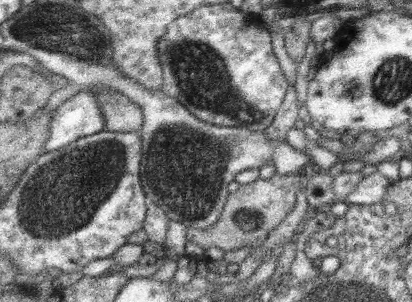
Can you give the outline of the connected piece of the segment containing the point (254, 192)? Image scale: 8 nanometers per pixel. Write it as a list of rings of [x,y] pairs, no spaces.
[[[298,173],[286,176],[274,174],[268,179],[258,178],[248,185],[241,185],[237,191],[229,194],[222,218],[214,226],[188,229],[187,238],[203,249],[212,246],[224,251],[244,247],[258,248],[294,210],[300,188],[304,188],[304,181]]]

